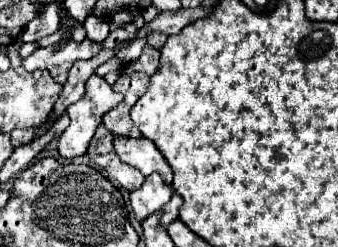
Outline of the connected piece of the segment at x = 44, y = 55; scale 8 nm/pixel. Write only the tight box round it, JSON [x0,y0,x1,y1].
[24,38,102,84]

